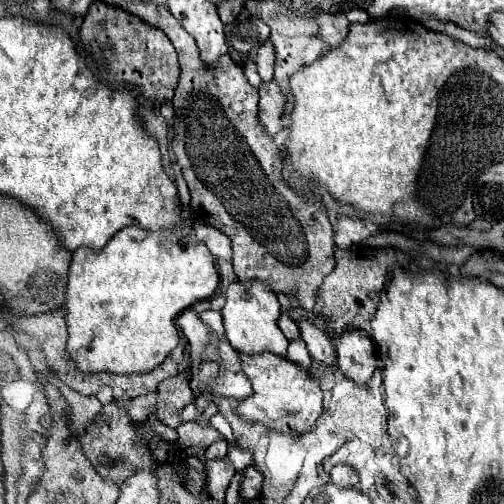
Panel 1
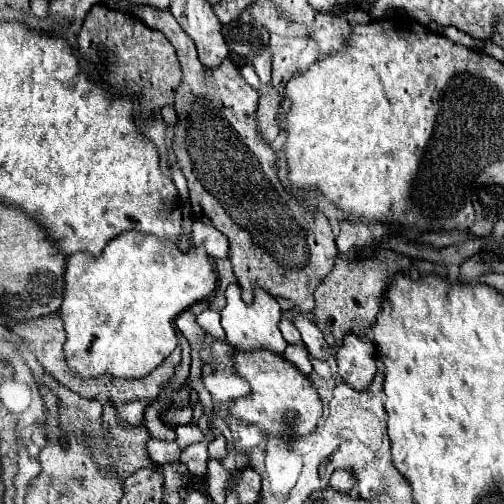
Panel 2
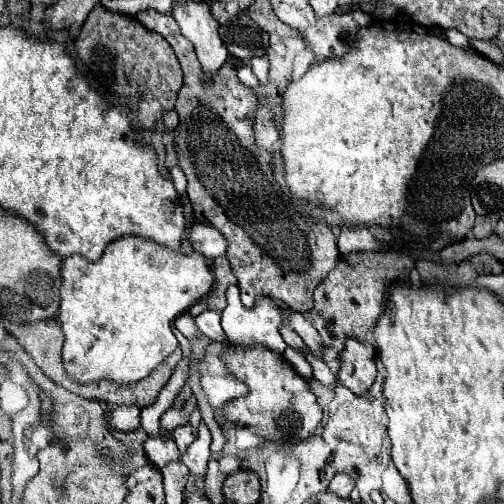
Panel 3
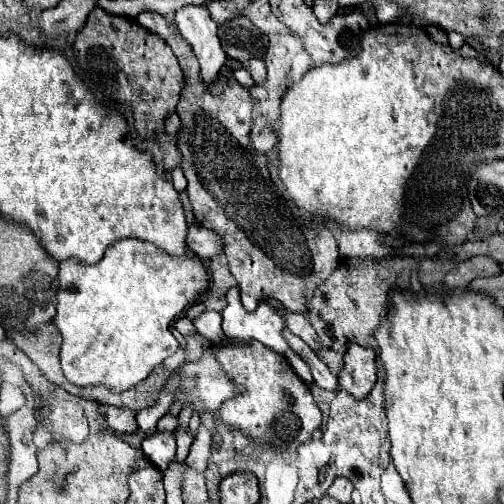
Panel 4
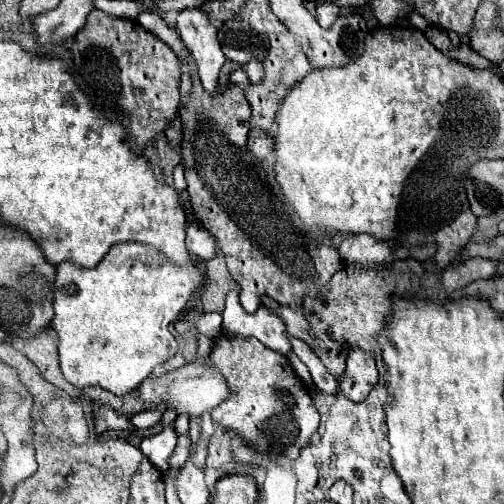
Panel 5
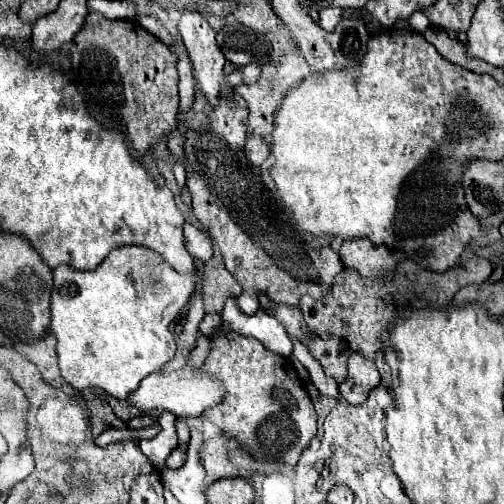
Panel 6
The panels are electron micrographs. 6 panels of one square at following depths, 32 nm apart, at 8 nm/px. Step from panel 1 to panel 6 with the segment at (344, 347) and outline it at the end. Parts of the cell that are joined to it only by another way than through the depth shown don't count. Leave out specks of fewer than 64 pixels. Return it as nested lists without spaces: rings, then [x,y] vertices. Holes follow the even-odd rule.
[[[358,352],[348,358],[348,380],[340,384],[340,394],[354,406],[368,398],[368,392],[380,384],[380,374],[374,360],[360,356]]]

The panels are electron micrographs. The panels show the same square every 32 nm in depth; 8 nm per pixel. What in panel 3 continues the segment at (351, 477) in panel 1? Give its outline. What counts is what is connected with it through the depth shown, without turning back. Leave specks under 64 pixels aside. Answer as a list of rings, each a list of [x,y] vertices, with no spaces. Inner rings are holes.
[[[338,474],[332,482],[330,482],[330,492],[338,494],[340,498],[350,498],[350,492],[354,488],[354,480],[348,474]]]

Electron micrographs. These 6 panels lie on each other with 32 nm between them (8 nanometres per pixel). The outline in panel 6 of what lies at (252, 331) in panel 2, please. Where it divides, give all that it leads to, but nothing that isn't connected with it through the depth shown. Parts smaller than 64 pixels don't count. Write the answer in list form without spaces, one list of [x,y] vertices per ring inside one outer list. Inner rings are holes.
[[[230,296],[226,300],[224,312],[222,312],[222,326],[226,330],[238,332],[242,336],[252,336],[260,340],[268,350],[280,354],[280,356],[290,356],[292,354],[292,340],[286,332],[286,328],[266,310],[258,310],[256,314],[248,316],[236,308],[236,296]]]

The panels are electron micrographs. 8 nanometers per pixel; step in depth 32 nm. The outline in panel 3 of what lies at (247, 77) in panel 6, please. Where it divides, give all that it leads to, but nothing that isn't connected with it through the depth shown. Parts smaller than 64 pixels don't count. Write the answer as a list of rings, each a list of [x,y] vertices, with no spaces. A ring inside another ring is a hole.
[[[264,54],[264,56],[260,56],[260,58],[252,58],[252,60],[250,60],[250,66],[252,66],[254,74],[258,76],[260,84],[268,84],[268,68],[270,68],[268,56]]]

